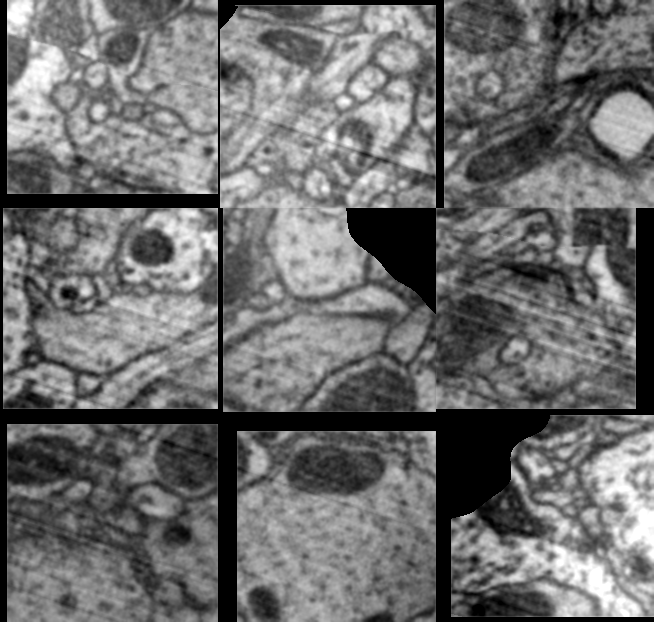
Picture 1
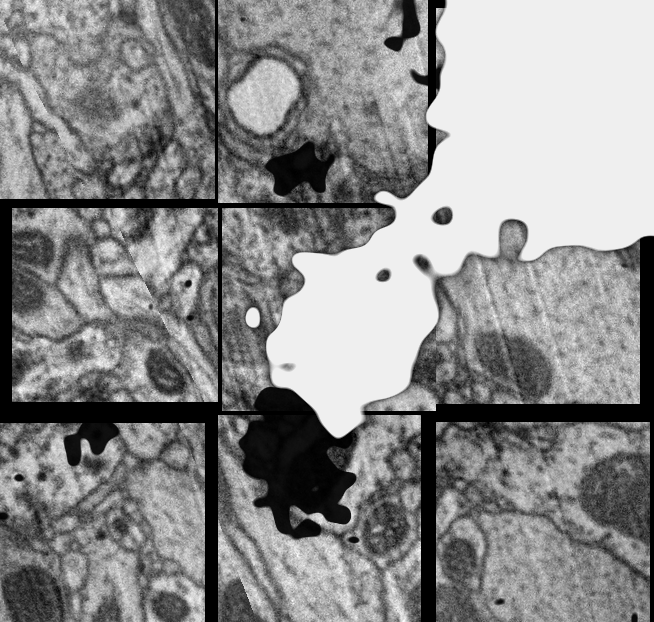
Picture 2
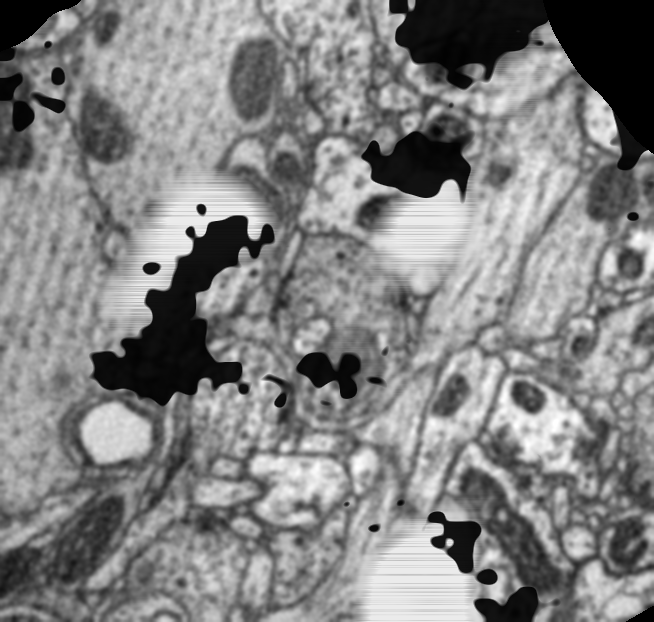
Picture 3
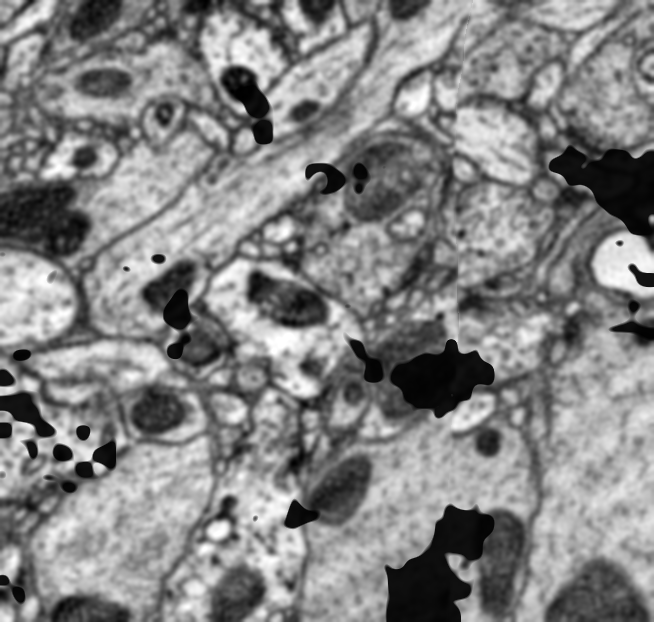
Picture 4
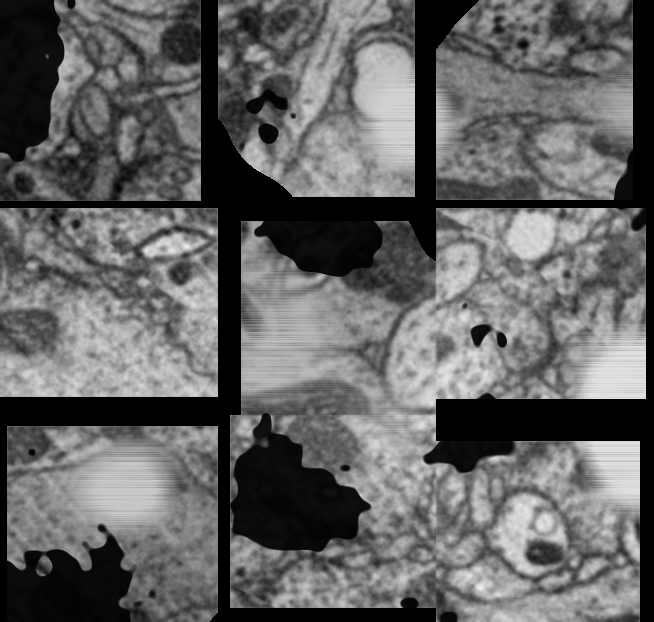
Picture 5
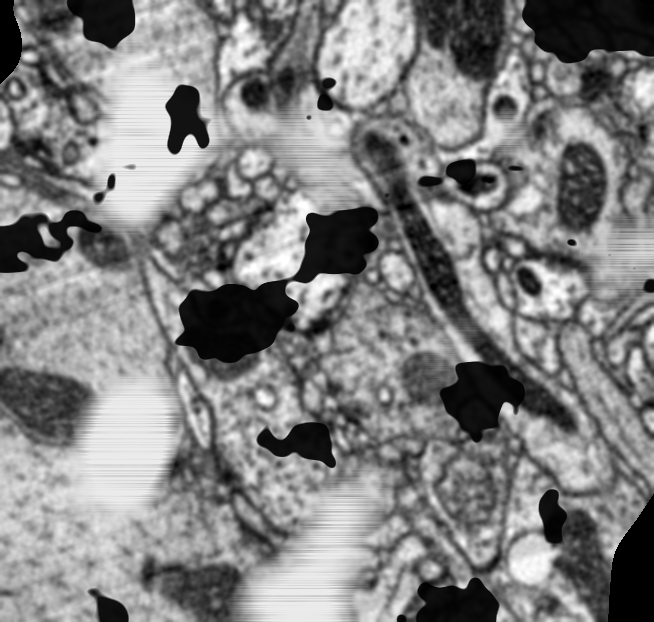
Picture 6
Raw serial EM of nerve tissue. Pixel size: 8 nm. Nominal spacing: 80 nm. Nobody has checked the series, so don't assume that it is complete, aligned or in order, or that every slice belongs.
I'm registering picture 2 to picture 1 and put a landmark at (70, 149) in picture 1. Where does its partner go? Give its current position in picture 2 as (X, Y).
(441, 428)

